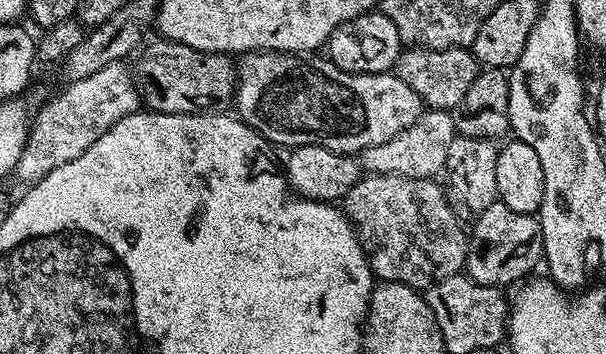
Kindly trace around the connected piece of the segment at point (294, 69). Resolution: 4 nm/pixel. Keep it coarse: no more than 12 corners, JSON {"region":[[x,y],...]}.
{"region":[[249,52],[234,108],[276,146],[360,154],[426,106],[392,72]]}

